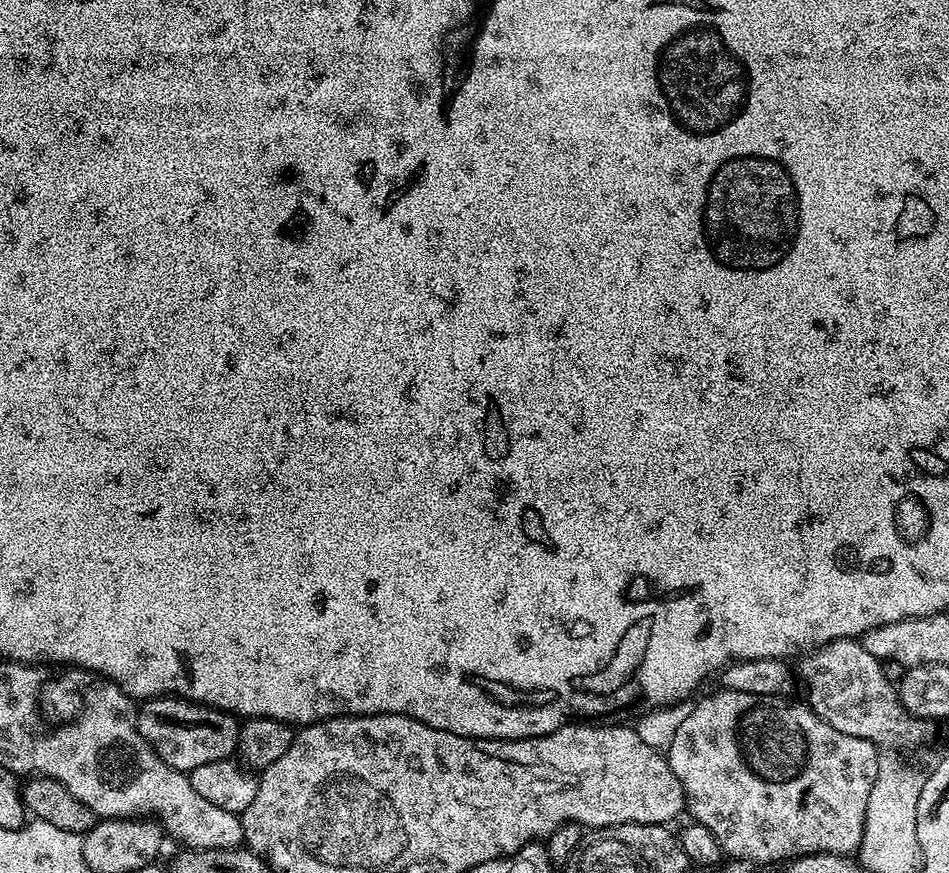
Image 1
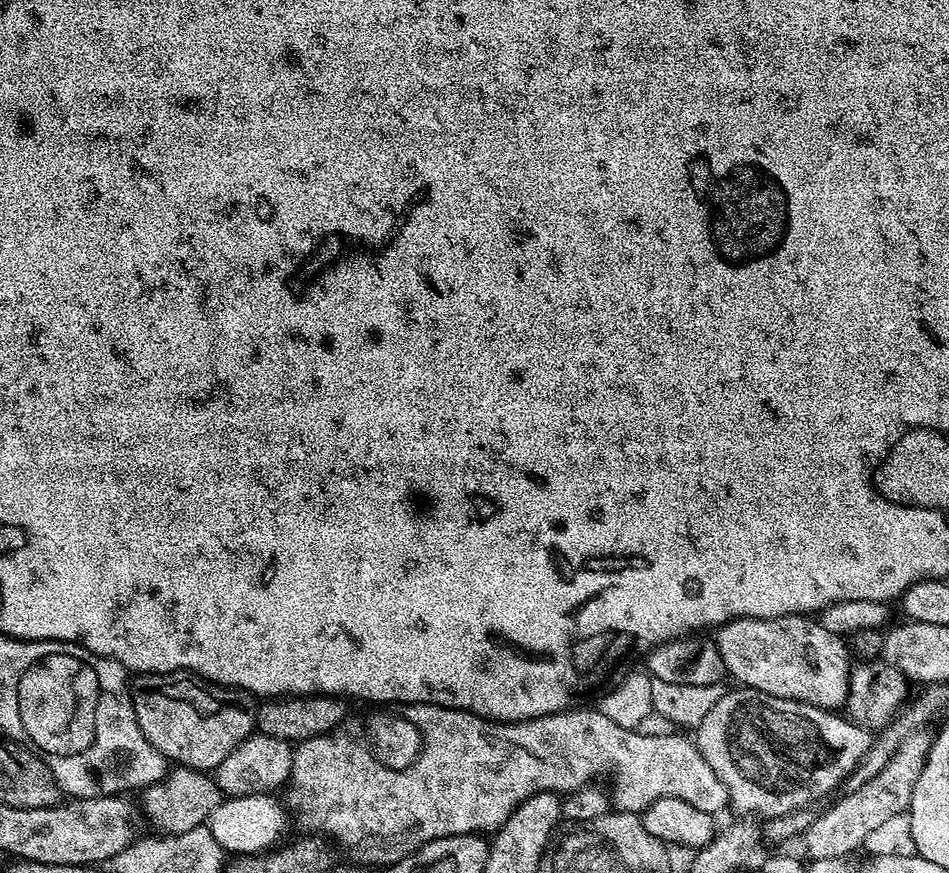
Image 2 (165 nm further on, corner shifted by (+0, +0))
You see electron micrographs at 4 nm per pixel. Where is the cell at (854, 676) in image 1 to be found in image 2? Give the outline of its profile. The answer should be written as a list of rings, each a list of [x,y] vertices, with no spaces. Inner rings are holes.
[[[793,614],[769,620],[743,616],[715,629],[714,643],[718,654],[722,654],[727,675],[733,676],[737,685],[753,688],[774,698],[797,700],[815,708],[840,710],[845,707],[848,698],[848,680],[852,677],[854,667],[849,645],[845,637],[830,634],[830,630],[826,630],[826,626],[822,626],[819,619],[811,615]]]

